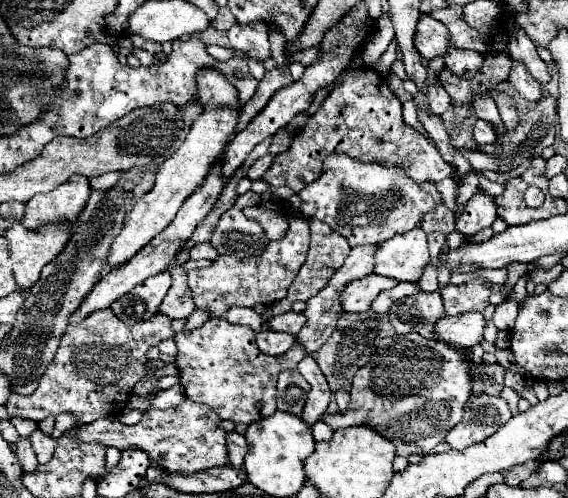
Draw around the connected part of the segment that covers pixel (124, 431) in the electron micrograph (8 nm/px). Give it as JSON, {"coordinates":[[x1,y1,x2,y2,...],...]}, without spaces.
{"coordinates":[[185,399,183,403,171,409,163,409,163,411,149,409,147,413,143,413,141,421,131,427,119,423,115,417,109,417,109,419,97,419,91,425,79,427,73,435,79,441,99,441,103,445,113,445,119,451,141,449,149,455,151,465,157,465,169,473,191,475,211,467,229,465,225,431,217,423,221,423,221,419,215,415,211,407]]}

